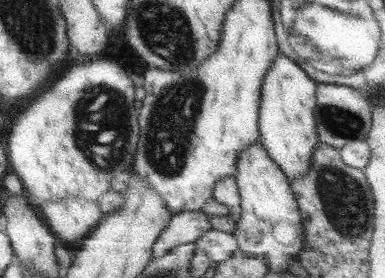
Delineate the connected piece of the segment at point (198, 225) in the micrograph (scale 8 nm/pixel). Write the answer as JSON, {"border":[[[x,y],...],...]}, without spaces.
{"border":[[[202,210],[174,214],[168,227],[162,231],[153,245],[153,257],[163,256],[168,250],[179,245],[196,242],[211,229],[211,217]]]}

